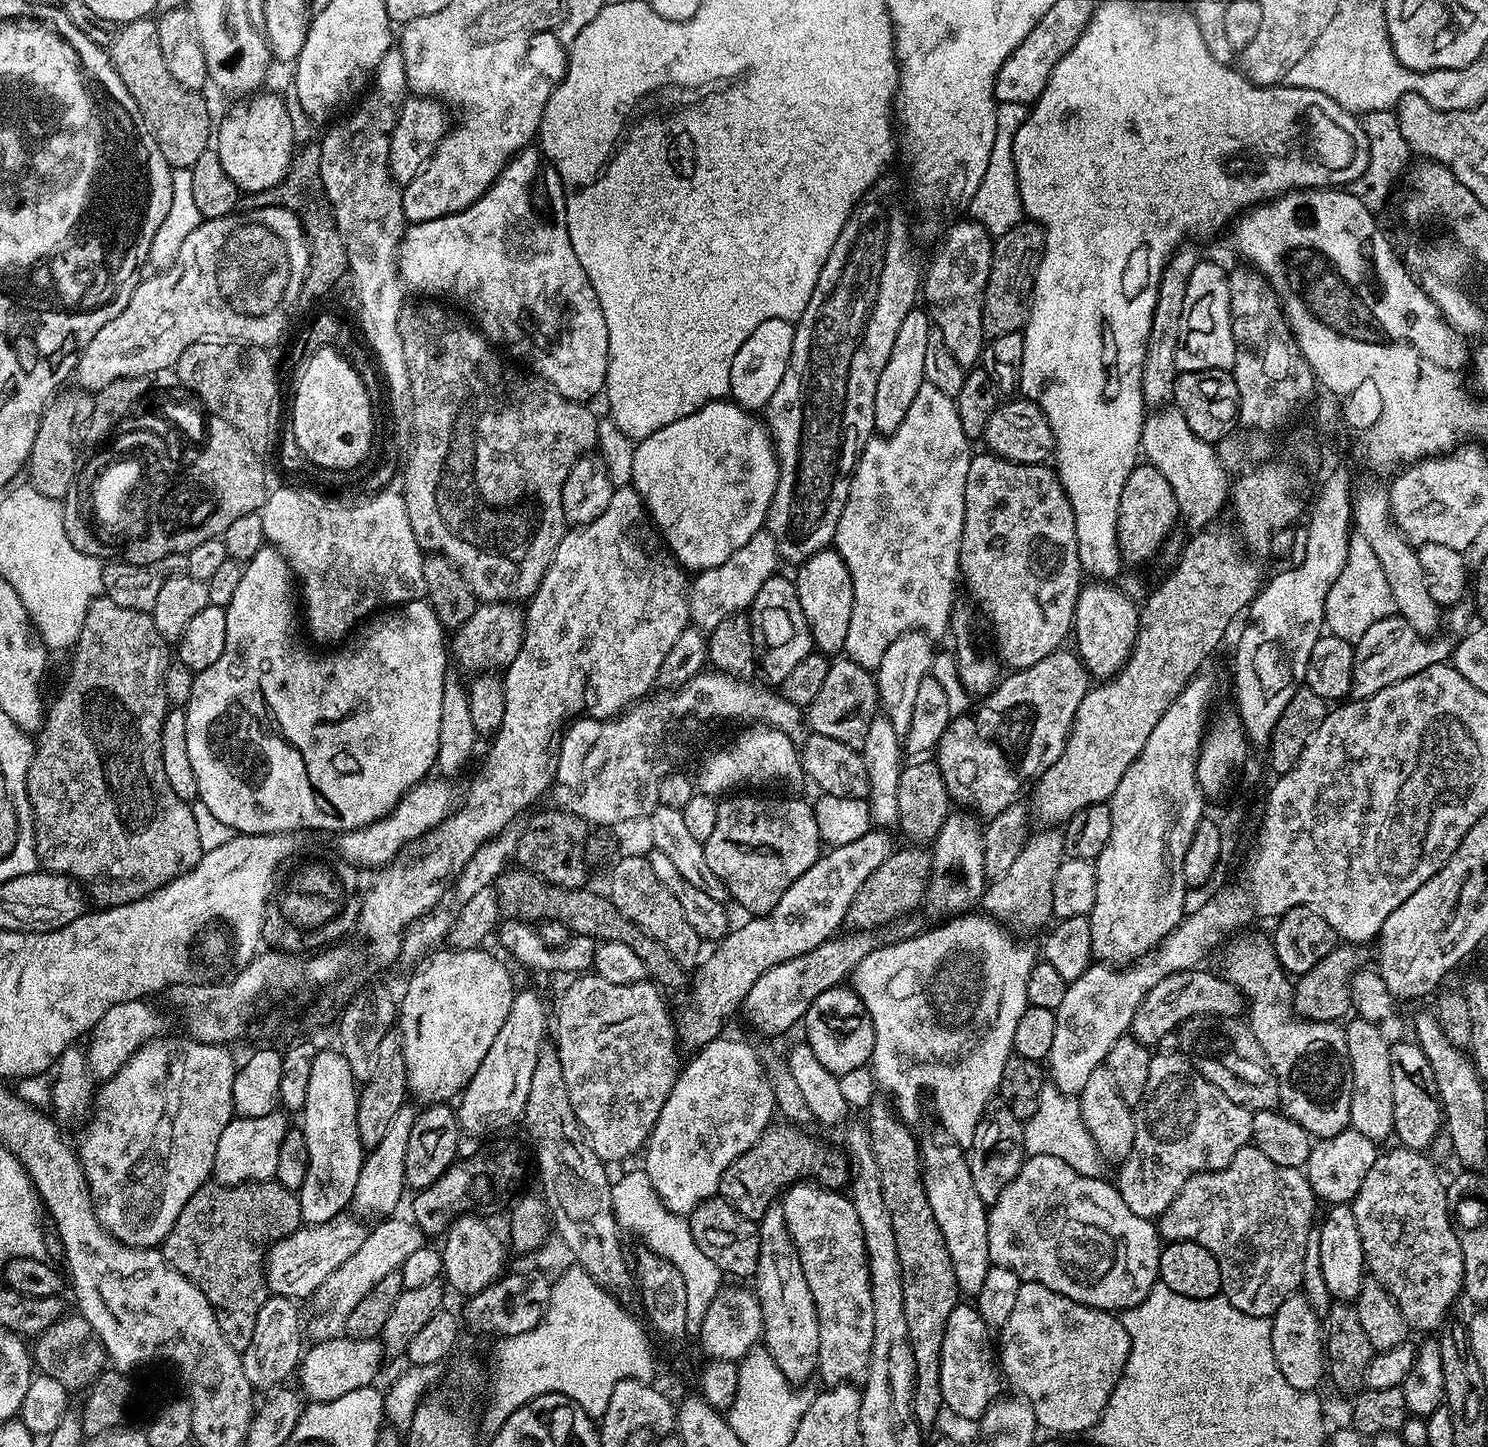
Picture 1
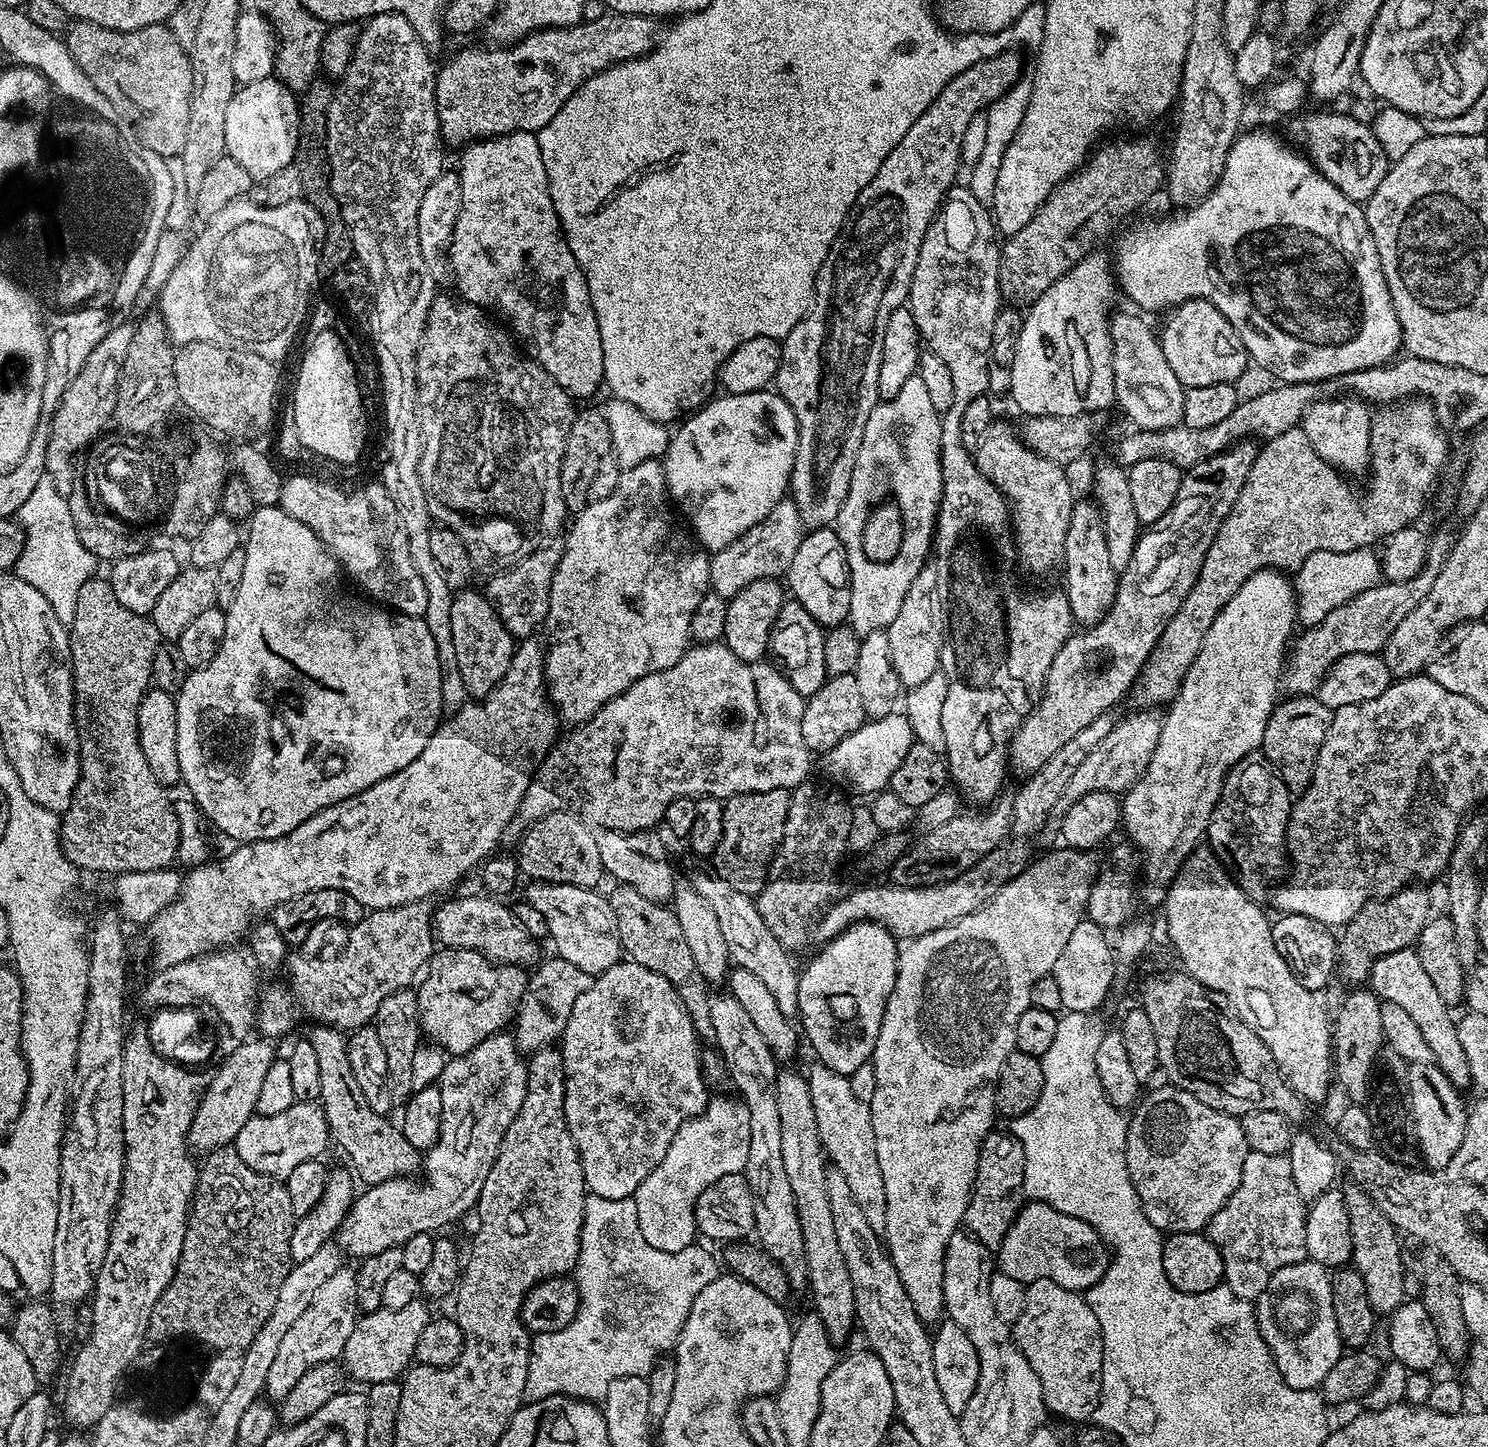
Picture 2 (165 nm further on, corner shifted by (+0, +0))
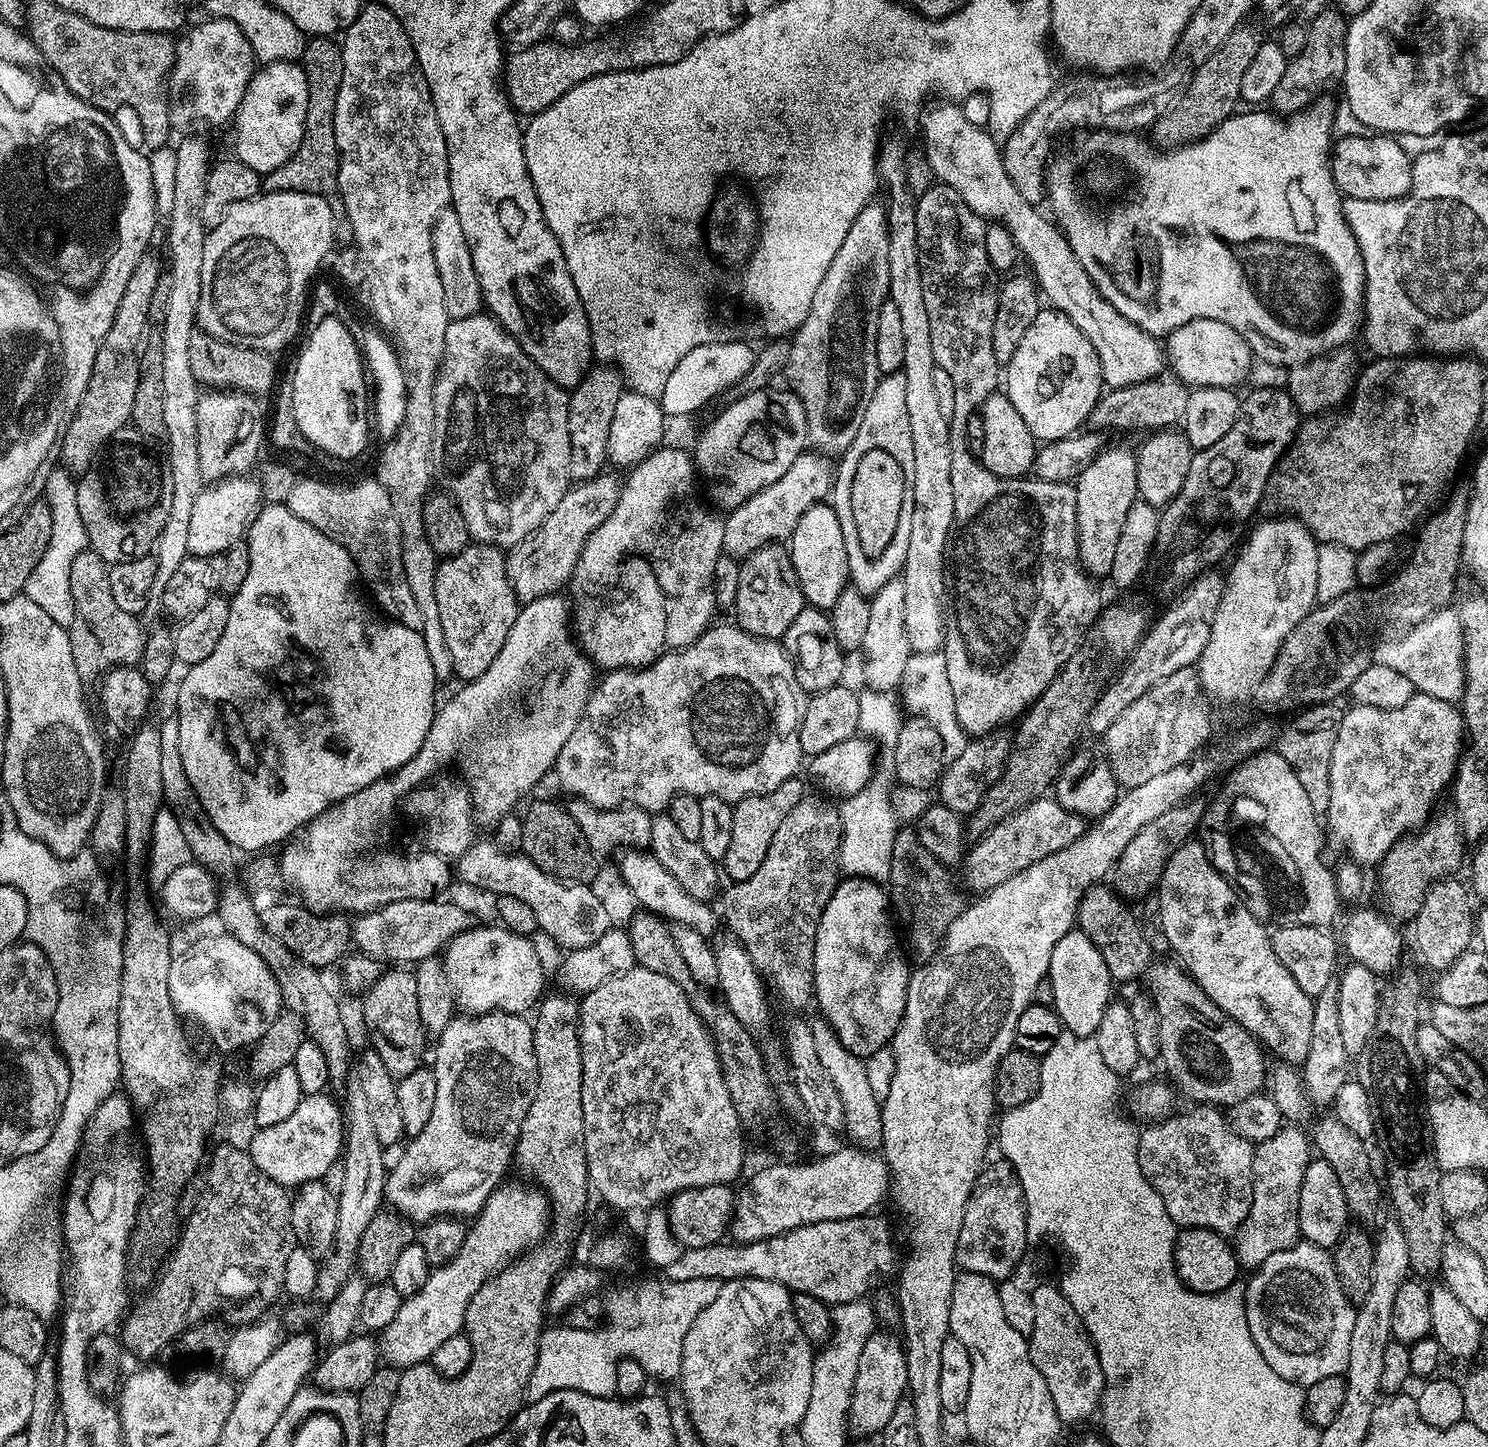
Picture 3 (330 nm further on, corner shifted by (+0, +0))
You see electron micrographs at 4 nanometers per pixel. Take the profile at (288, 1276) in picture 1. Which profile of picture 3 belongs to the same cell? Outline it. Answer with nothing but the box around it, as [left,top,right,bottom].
[384,1012,538,1222]

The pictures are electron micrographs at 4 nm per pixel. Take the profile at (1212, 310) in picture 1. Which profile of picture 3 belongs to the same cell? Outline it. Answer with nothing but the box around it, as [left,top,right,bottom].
[1166,318,1254,389]

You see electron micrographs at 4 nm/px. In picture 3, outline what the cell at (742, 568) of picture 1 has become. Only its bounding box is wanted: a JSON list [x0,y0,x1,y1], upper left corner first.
[724,450,833,558]

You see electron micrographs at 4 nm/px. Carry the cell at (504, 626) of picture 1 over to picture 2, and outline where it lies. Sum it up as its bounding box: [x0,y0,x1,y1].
[486,538,563,638]

